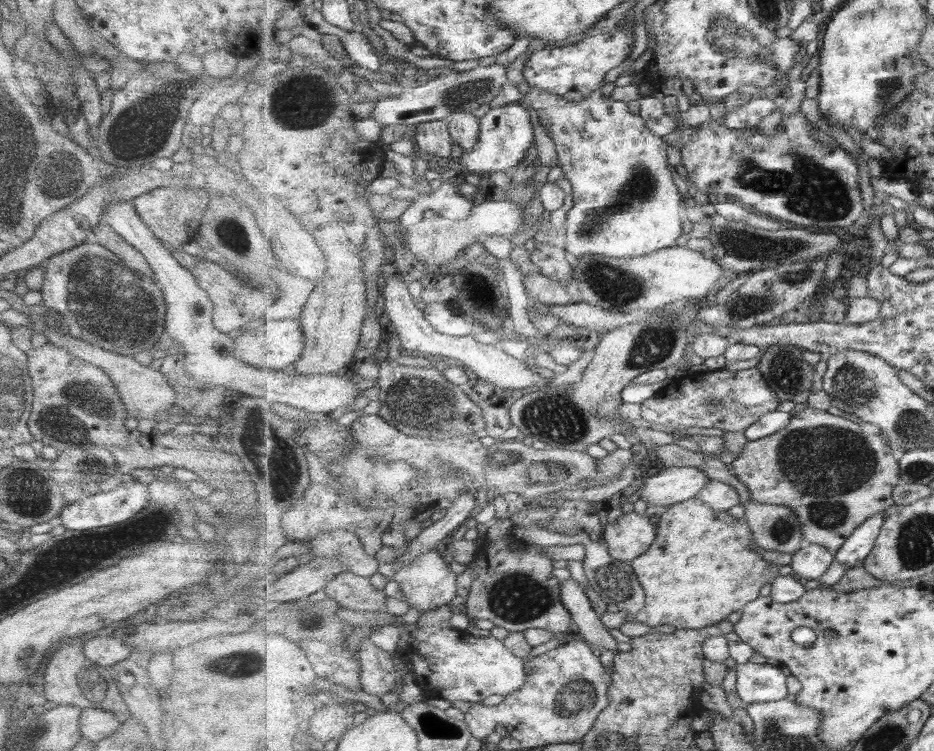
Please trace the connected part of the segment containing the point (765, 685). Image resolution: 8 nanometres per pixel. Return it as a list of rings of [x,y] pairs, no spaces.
[[[737,664],[736,693],[745,704],[757,704],[785,700],[789,696],[788,677],[780,665]]]

